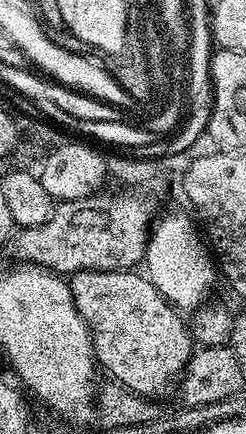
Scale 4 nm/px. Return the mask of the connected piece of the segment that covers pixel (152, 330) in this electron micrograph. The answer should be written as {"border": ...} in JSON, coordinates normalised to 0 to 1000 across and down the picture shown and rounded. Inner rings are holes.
{"border":[[[333,620],[276,641],[280,668],[313,700],[329,733],[378,770],[378,818],[390,839],[447,859],[443,869],[500,894],[569,915],[638,919],[650,906],[687,896],[752,855],[752,846],[793,811],[793,788],[772,751],[732,719],[675,694],[602,636],[557,624],[504,620]]]}

